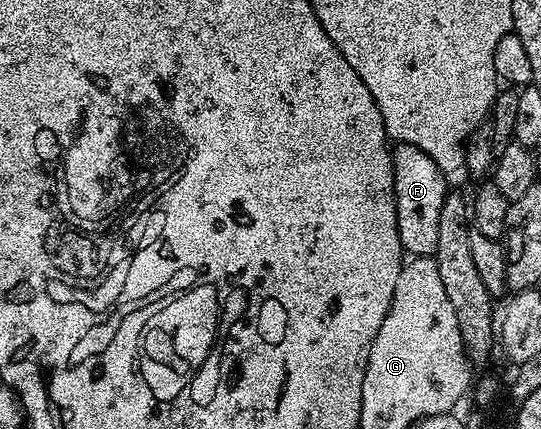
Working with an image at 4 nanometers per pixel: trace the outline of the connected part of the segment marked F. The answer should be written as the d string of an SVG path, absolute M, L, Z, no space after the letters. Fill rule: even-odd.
M392 146L393 154L393 198L397 208L397 226L401 248L413 257L433 257L439 243L439 214L443 212L443 199L447 192L446 174L419 147Z

